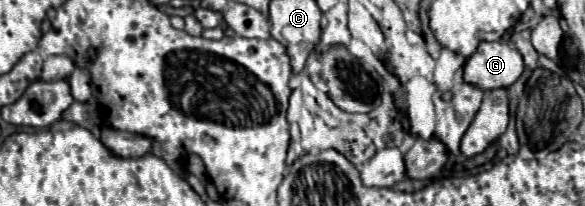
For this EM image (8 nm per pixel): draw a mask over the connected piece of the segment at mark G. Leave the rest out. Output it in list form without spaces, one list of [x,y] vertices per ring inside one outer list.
[[[482,42],[464,64],[464,80],[484,90],[508,88],[524,70],[522,54],[504,42]]]

